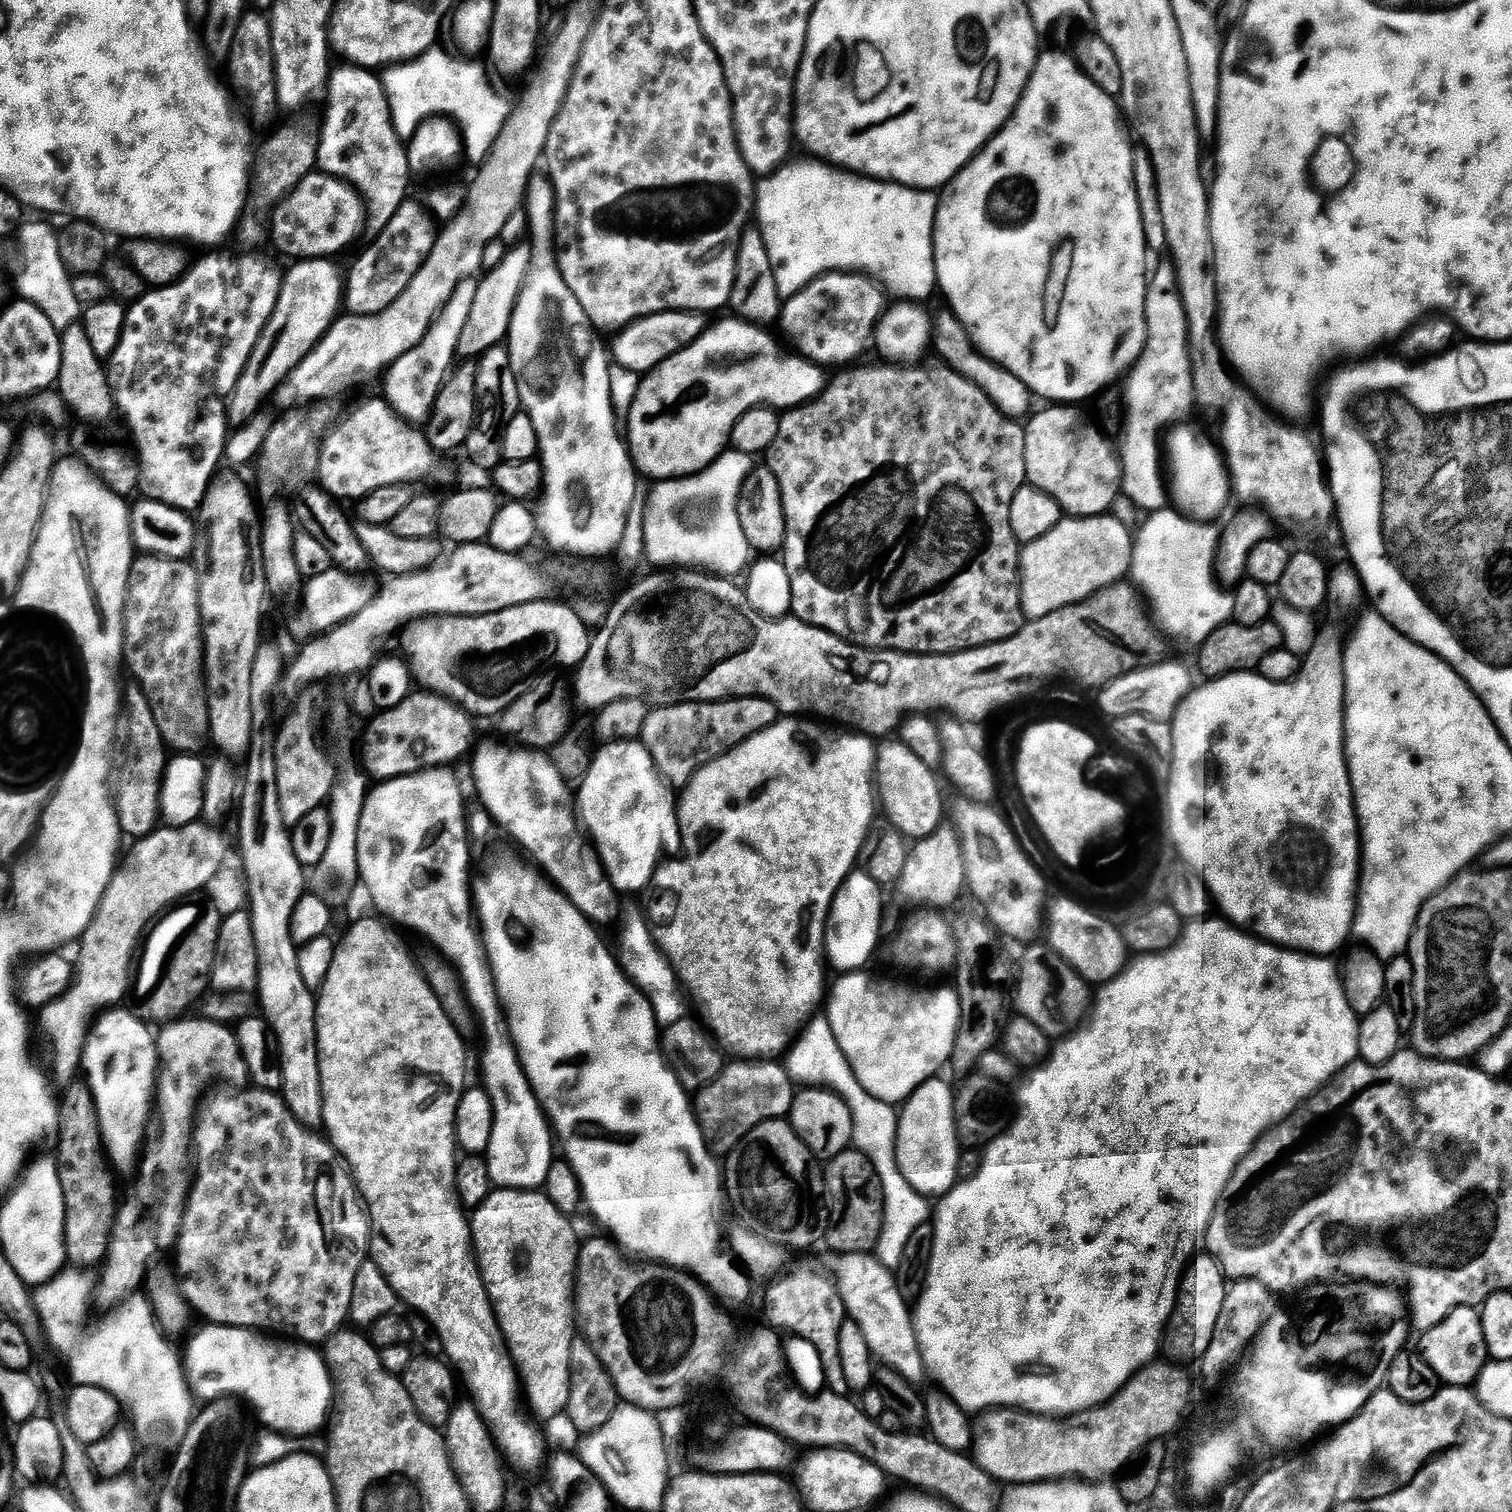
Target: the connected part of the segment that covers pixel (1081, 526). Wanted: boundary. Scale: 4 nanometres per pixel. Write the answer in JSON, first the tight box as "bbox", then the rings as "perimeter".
{"bbox":[1020,514,1134,620],"perimeter":[[[1116,514],[1103,516],[1078,516],[1060,521],[1050,534],[1038,538],[1038,542],[1023,545],[1020,554],[1020,601],[1028,620],[1046,618],[1046,614],[1054,614],[1054,610],[1062,610],[1071,604],[1090,598],[1111,584],[1119,584],[1129,575],[1132,567],[1132,549],[1134,536],[1116,517]]]}

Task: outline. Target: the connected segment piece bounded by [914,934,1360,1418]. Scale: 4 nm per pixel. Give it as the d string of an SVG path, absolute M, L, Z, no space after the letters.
M1249 934L1246 939L1232 944L1232 984L1228 984L1228 988L1196 984L1196 988L1204 988L1212 1000L1228 992L1232 1004L1220 1000L1216 1008L1212 1008L1212 1004L1208 1004L1208 1008L1192 1008L1192 1004L1188 1004L1188 1008L1184 1008L1184 1004L1176 1004L1176 1008L1156 1008L1156 996L1152 996L1152 1004L1148 1004L1144 996L1148 996L1152 988L1160 988L1160 984L1148 984L1148 976L1160 976L1160 964L1152 964L1152 954L1133 959L1124 972L1099 989L1100 1001L1097 1004L1095 1001L1091 1013L1093 1028L1081 1027L1061 1039L1057 1043L1061 1044L1053 1049L1053 1060L1037 1067L1033 1071L1036 1073L1024 1084L1028 1092L1064 1092L1060 1108L1032 1108L1031 1098L1022 1097L1020 1113L1014 1116L1015 1123L987 1145L978 1174L957 1183L942 1197L940 1209L934 1212L934 1250L924 1293L914 1308L914 1323L925 1369L960 1408L977 1404L980 1410L1018 1408L1056 1418L1067 1417L1069 1412L1069 1417L1076 1418L1108 1403L1137 1373L1157 1359L1164 1329L1176 1305L1178 1282L1184 1279L1190 1261L1197 1255L1220 1195L1241 1158L1268 1129L1288 1119L1304 1101L1311 1100L1359 1057L1360 1020L1346 1000L1341 969L1335 968L1332 962L1323 956L1269 944Z

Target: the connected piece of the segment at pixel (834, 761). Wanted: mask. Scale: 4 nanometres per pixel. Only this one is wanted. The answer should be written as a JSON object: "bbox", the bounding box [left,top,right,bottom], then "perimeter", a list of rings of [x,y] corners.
{"bbox":[646,718,878,1062],"perimeter":[[[781,718],[734,750],[702,766],[702,770],[698,770],[690,783],[683,788],[676,809],[678,837],[680,836],[680,844],[684,847],[684,857],[681,860],[665,859],[656,869],[646,892],[648,928],[676,972],[681,989],[690,997],[691,1003],[692,1000],[696,1003],[701,1016],[699,1019],[712,1033],[721,1049],[729,1057],[739,1058],[744,1062],[772,1062],[783,1057],[813,1019],[812,1011],[819,1004],[821,1007],[825,1003],[824,931],[828,925],[828,915],[844,880],[857,867],[862,846],[877,819],[878,796],[874,791],[877,745],[863,734],[853,734],[848,730],[831,732],[828,728],[831,727],[808,718]]]}

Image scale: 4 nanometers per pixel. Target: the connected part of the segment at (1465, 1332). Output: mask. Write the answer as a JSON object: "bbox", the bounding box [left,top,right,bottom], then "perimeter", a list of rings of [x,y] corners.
{"bbox":[1419,1308,1490,1388],"perimeter":[[[1455,1308],[1438,1326],[1420,1336],[1419,1355],[1445,1385],[1453,1388],[1468,1388],[1475,1385],[1490,1363],[1486,1334],[1482,1334],[1482,1318],[1474,1308]]]}

